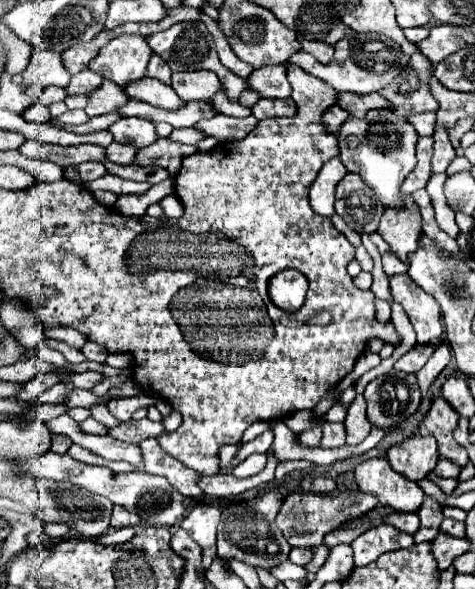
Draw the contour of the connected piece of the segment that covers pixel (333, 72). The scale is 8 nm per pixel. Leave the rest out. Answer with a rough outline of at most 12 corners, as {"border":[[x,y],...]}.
{"border":[[381,35],[335,45],[333,61],[297,51],[299,65],[339,93],[387,87],[409,55]]}

